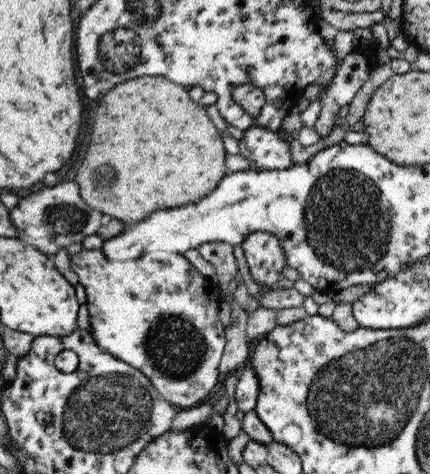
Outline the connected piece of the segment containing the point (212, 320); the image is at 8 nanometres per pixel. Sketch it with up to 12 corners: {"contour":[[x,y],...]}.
{"contour":[[179,253],[70,258],[93,339],[175,407],[222,384],[218,283]]}

